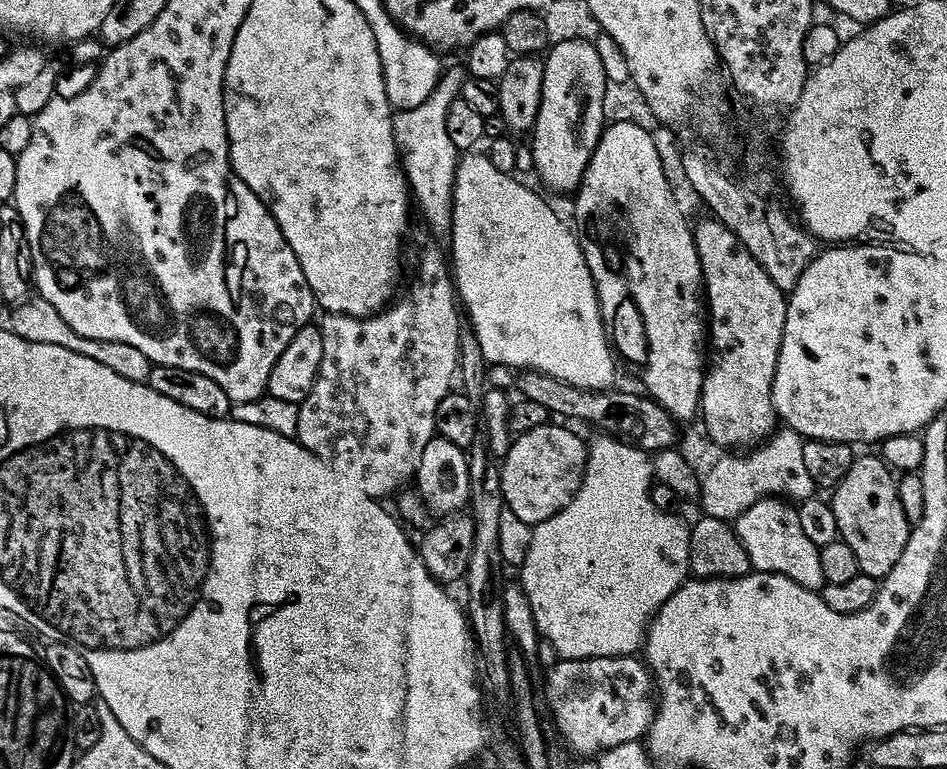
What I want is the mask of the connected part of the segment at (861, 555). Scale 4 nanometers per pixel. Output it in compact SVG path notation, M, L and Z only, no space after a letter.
M872 456L853 459L850 470L830 496L839 539L850 546L859 571L866 576L888 576L908 544L910 525L896 493L897 481L894 476L892 480L891 474L883 459L875 460Z

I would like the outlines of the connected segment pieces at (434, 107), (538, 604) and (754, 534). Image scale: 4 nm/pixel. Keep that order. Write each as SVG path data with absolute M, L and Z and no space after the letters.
M463 64L448 65L441 71L434 90L416 107L397 109L393 113L392 129L395 134L401 168L413 199L422 210L431 230L438 236L447 237L452 230L453 186L460 152L446 131L446 113L449 104L461 97L462 86L467 80L467 67Z
M603 439L590 444L584 477L570 503L533 527L530 550L519 569L518 580L528 595L539 635L560 652L556 654L569 660L639 653L650 618L679 590L690 572L689 525L652 505L648 491L654 487L654 477L649 453L623 440Z
M760 498L749 503L748 509L734 521L736 536L742 542L755 571L773 572L798 582L798 586L803 588L819 590L826 583L820 561L821 549L806 538L800 525L799 511L788 504L791 503L780 498Z

